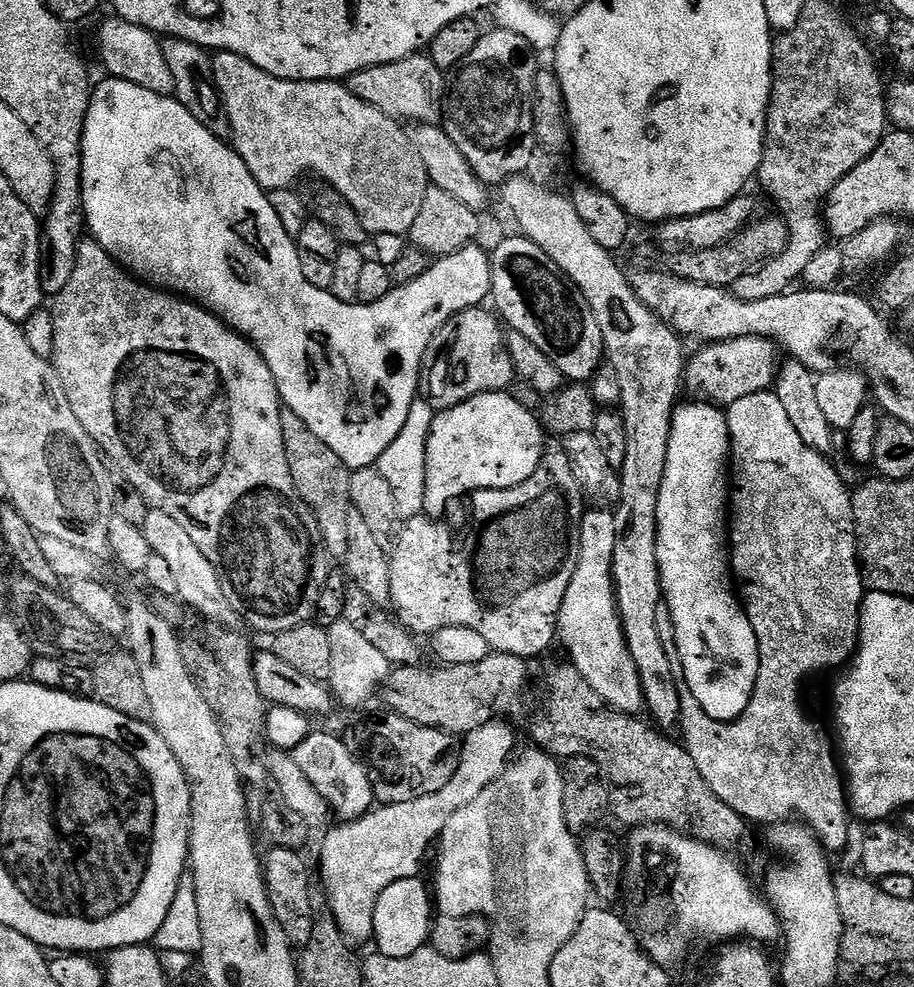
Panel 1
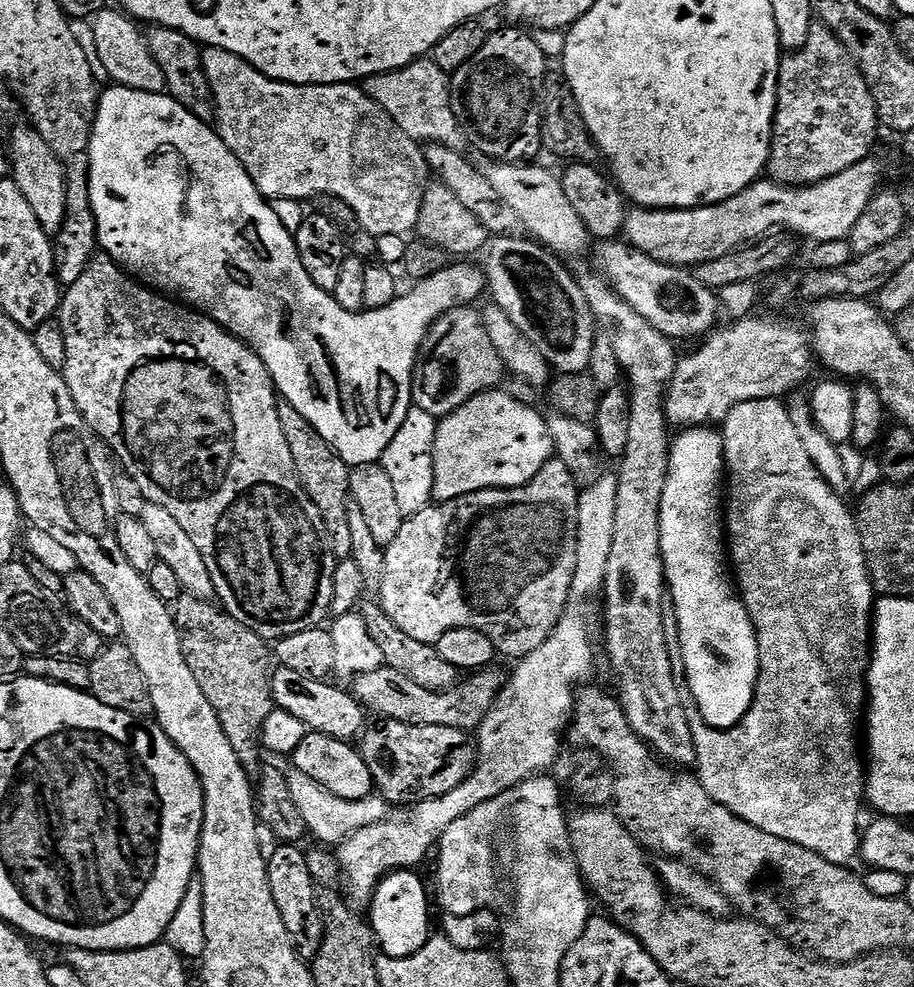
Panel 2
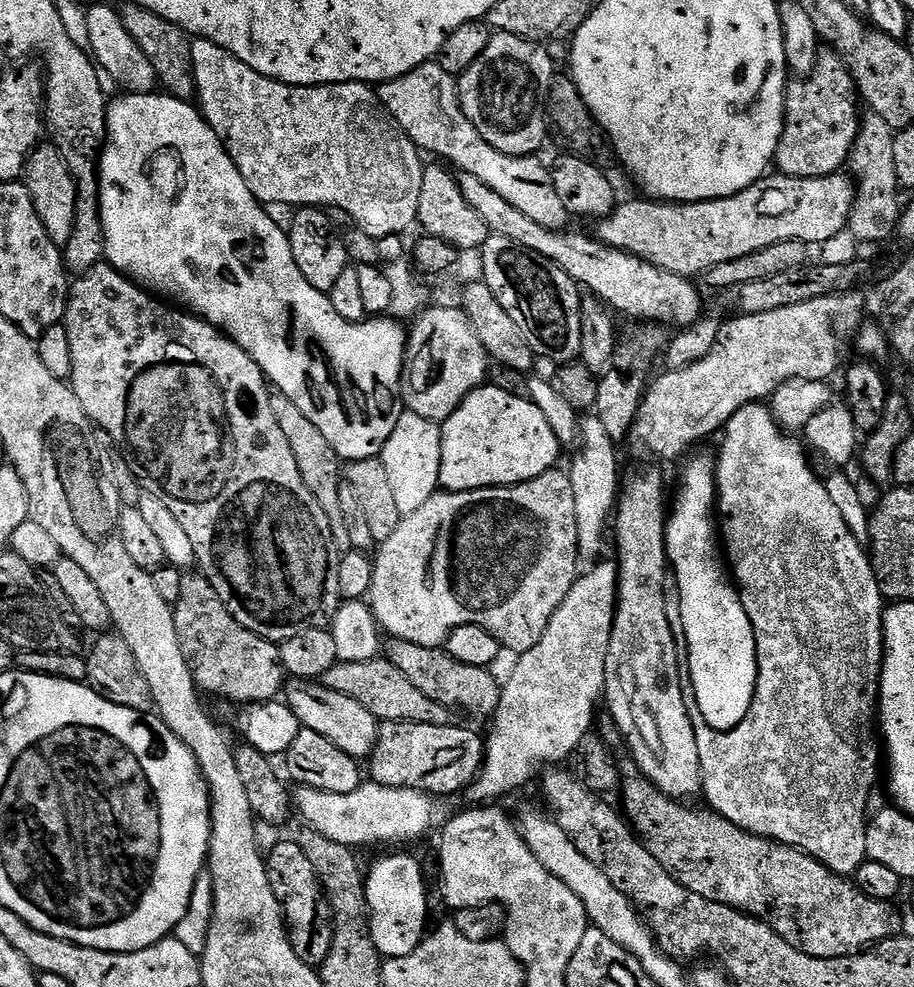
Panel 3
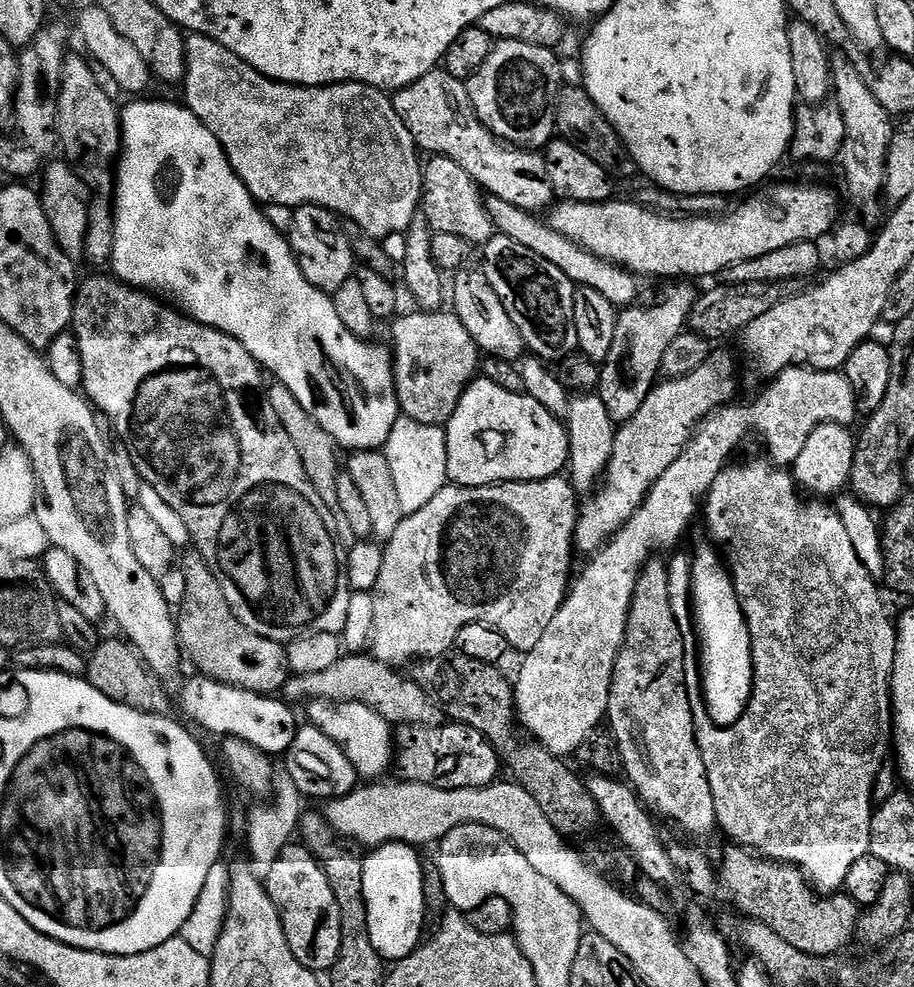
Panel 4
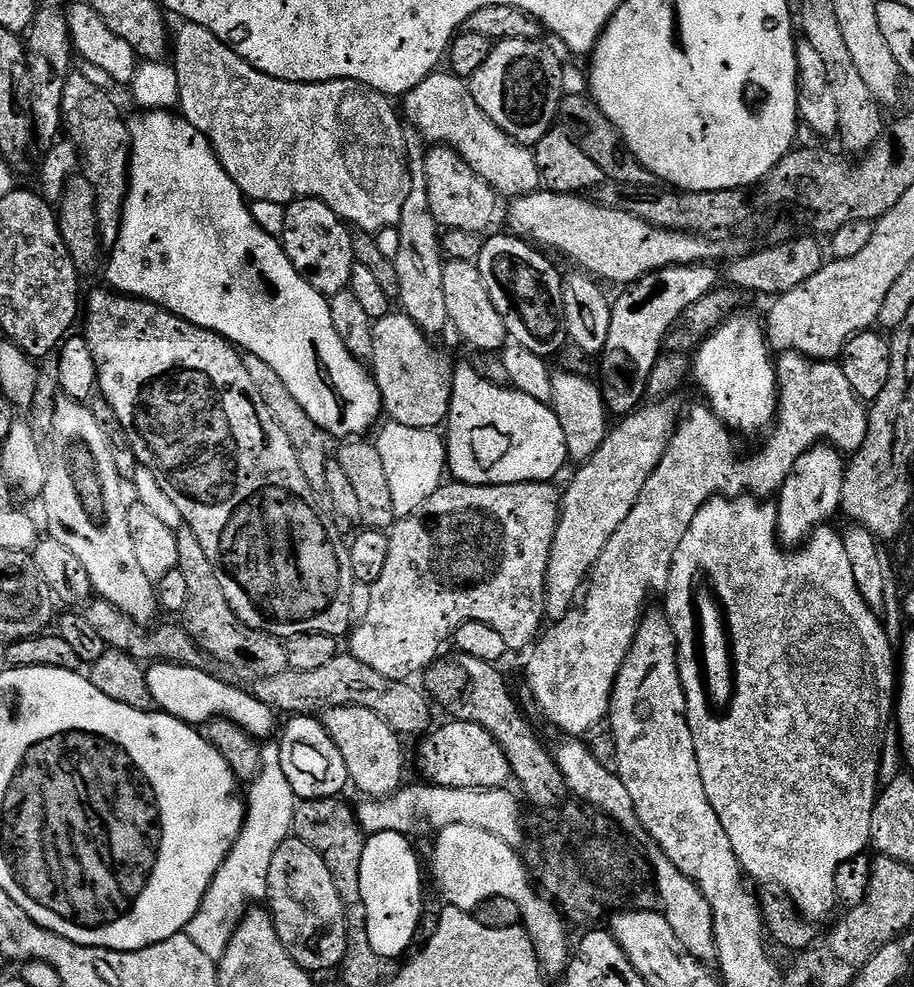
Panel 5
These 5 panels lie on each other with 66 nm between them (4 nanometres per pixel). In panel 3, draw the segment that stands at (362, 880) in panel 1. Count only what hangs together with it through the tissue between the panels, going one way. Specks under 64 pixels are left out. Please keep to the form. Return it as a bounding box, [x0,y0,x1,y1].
[466,563,617,802]

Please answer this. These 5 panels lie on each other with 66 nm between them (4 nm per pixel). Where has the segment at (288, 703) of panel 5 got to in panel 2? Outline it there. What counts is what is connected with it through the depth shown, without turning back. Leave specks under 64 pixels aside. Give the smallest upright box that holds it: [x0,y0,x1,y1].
[350,666,506,732]

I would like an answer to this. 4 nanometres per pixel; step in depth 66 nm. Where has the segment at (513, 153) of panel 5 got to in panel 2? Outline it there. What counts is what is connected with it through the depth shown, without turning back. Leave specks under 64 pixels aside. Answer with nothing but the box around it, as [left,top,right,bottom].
[363,58,590,258]

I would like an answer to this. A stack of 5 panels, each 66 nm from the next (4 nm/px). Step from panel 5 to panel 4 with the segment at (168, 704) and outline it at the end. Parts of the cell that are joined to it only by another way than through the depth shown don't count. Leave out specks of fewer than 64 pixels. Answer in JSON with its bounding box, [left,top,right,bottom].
[179,674,298,758]

